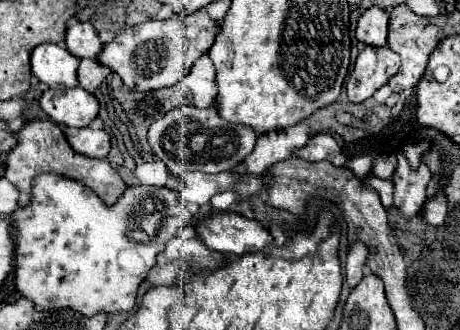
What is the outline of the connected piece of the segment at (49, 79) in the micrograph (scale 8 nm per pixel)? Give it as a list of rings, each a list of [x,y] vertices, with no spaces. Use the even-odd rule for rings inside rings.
[[[43,43],[31,53],[33,75],[47,87],[75,87],[79,59],[59,43]]]

